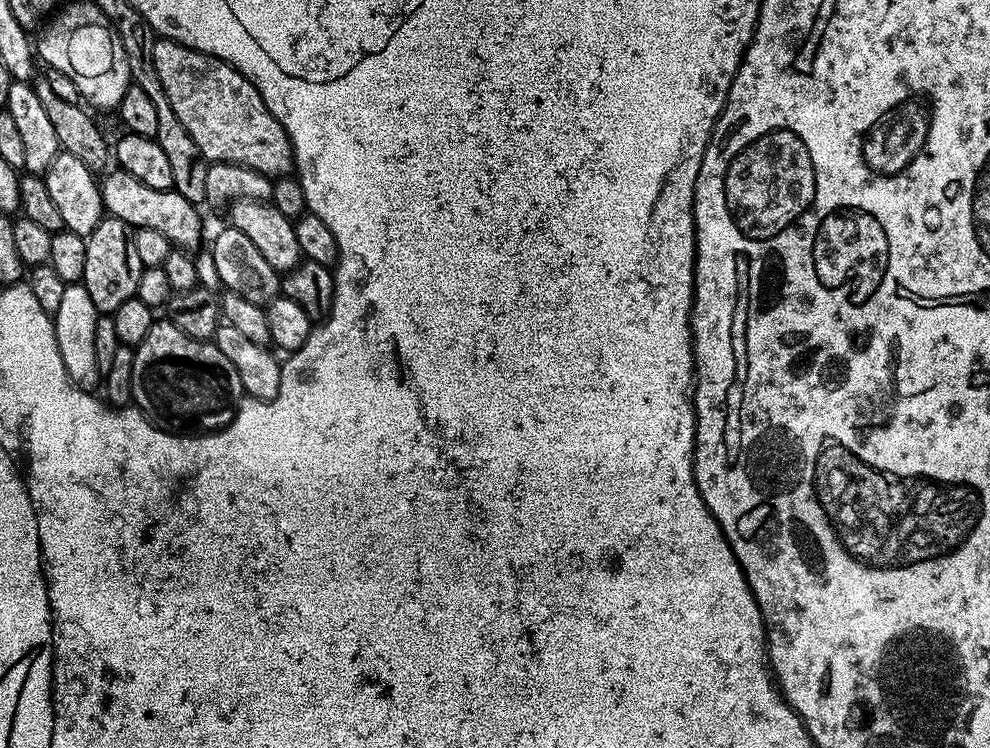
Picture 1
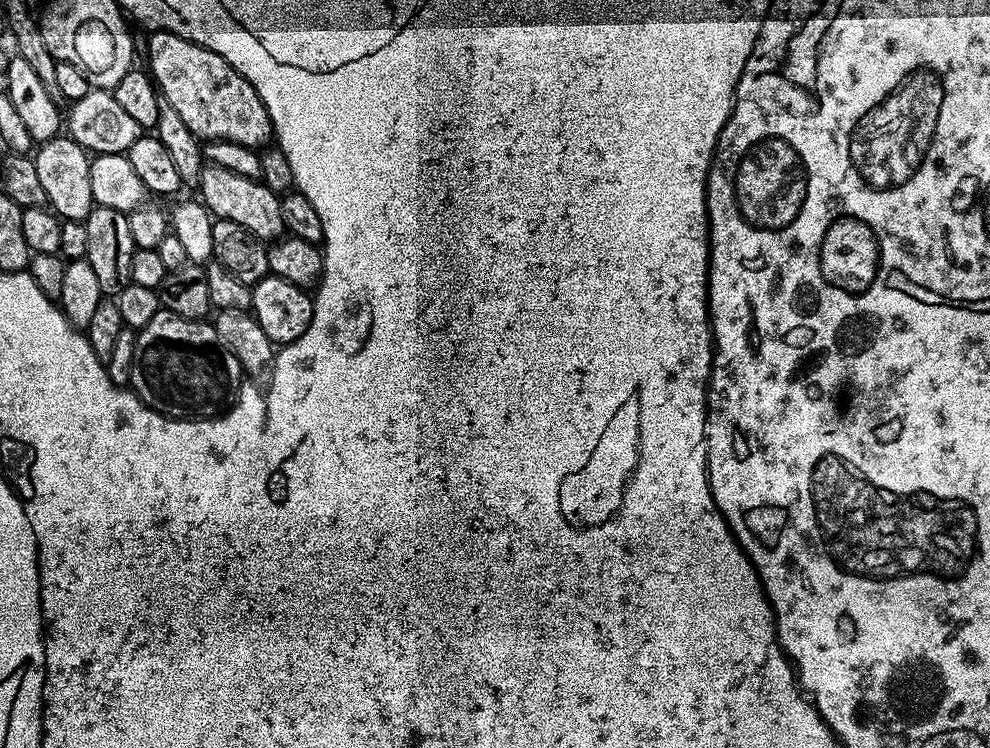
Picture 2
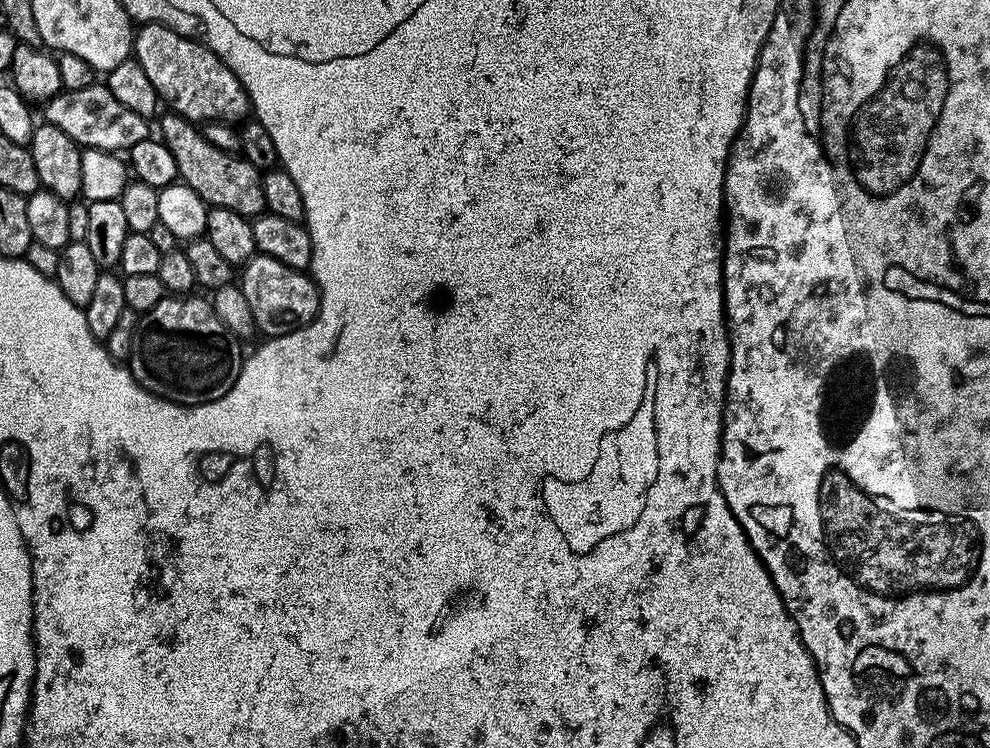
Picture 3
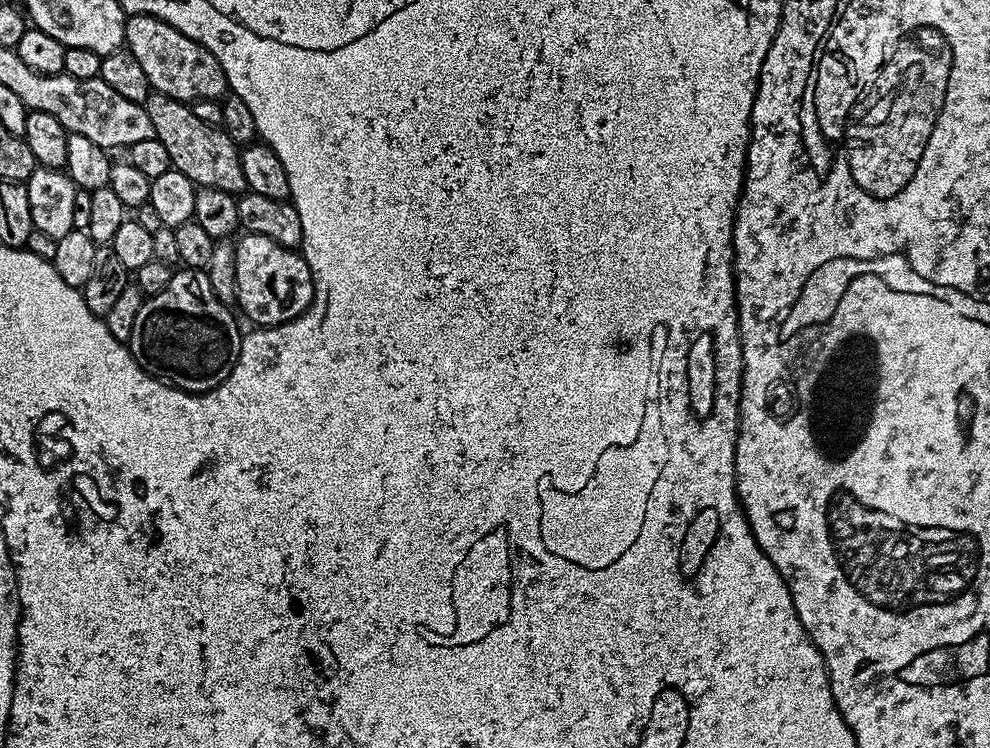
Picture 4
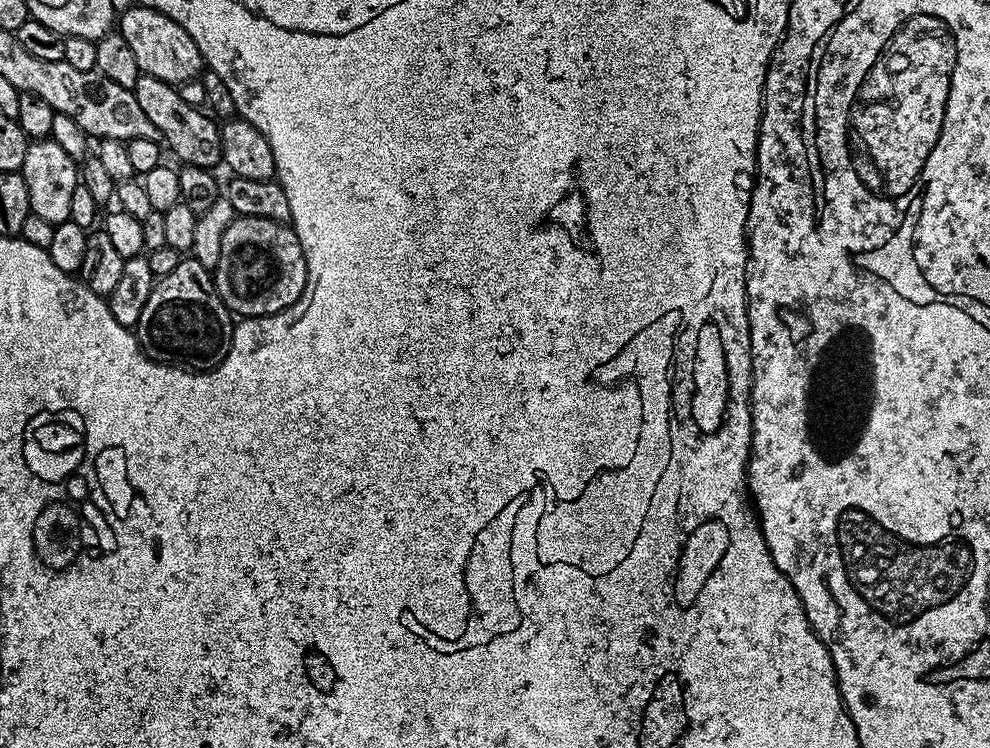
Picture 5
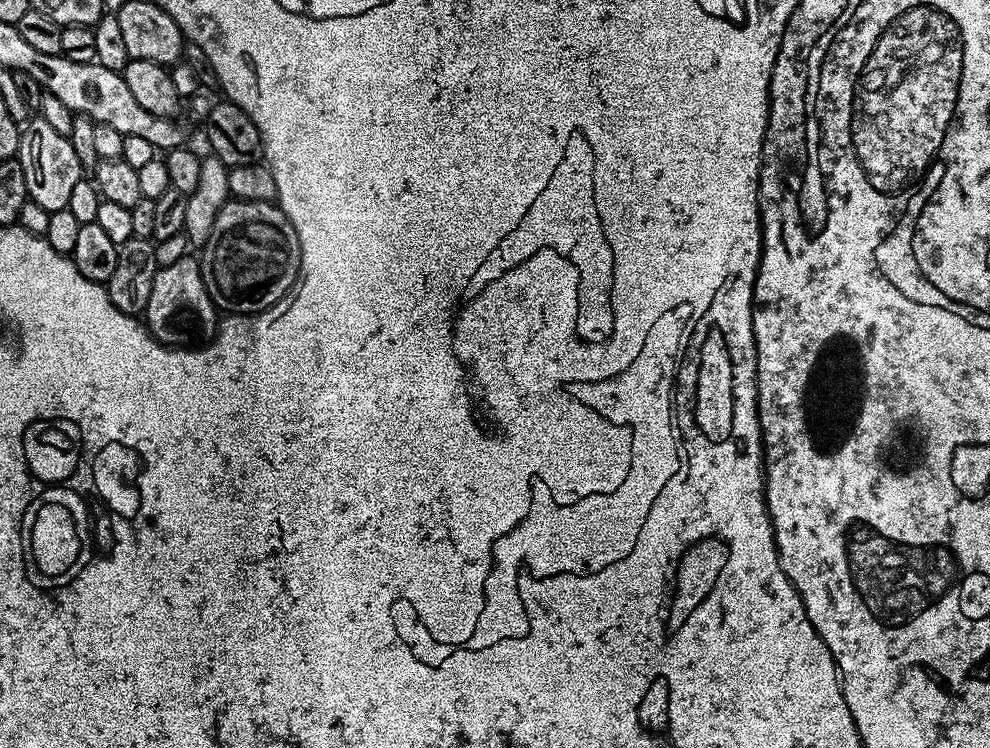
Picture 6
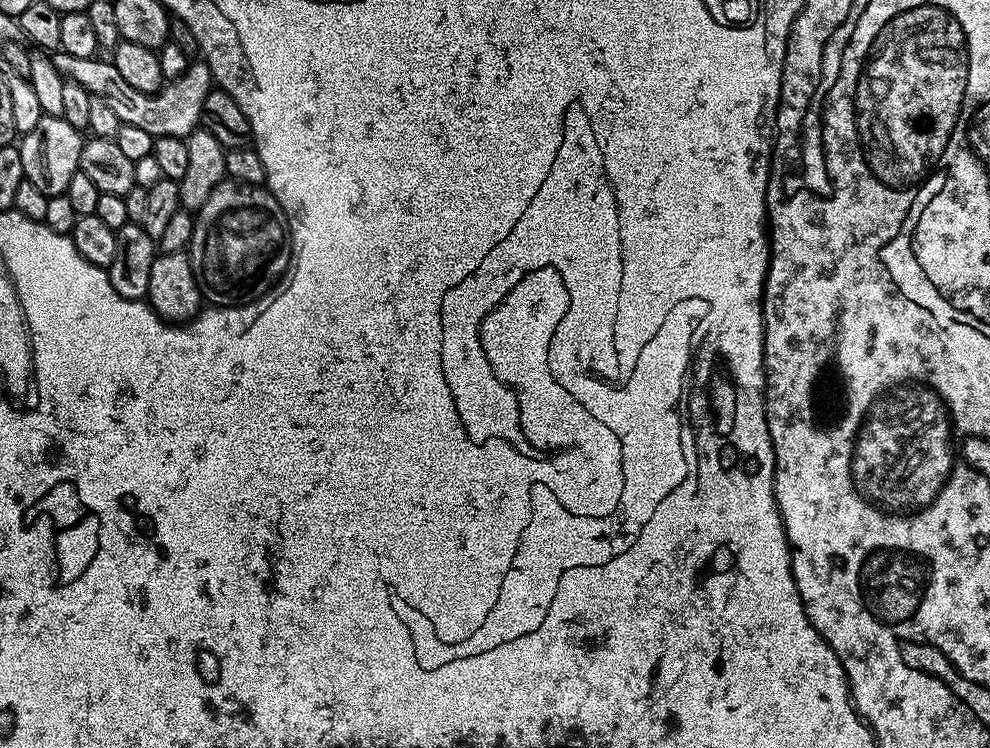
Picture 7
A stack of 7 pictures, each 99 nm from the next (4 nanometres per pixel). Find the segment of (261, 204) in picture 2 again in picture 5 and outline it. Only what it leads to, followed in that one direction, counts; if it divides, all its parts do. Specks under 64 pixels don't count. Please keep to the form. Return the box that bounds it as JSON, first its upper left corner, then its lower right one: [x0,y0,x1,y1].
[133,74,221,170]

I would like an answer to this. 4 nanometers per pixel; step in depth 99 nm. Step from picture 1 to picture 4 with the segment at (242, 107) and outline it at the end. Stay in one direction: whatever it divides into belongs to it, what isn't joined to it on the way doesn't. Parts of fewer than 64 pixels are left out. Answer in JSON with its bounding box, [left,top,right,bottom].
[124,15,229,102]

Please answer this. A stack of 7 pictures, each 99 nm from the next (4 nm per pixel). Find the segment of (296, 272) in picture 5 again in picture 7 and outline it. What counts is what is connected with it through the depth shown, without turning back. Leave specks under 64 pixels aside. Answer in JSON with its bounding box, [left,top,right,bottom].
[190,178,294,308]

